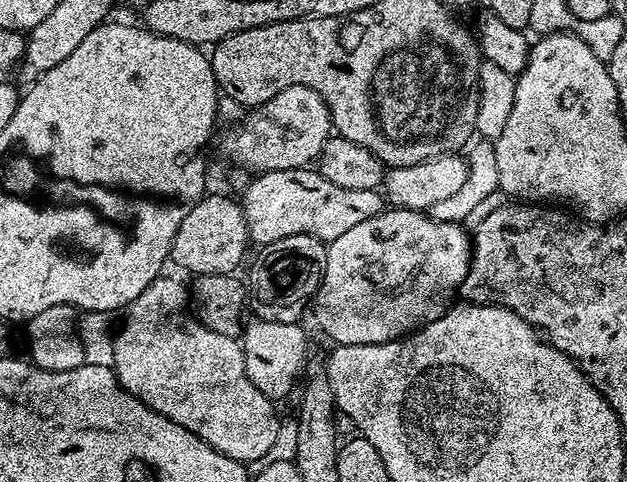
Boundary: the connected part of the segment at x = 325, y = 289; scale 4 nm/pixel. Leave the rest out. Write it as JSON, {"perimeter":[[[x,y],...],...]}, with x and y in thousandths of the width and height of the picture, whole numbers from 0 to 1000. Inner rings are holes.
{"perimeter":[[[612,432],[611,440],[595,446],[595,454],[582,454],[582,463],[569,463],[569,471],[550,479],[550,488],[537,488],[537,496],[531,496],[522,508],[518,571],[515,573],[515,585],[509,589],[509,606],[499,618],[502,666],[515,680],[517,695],[534,716],[593,716],[595,712],[635,707],[651,697],[657,687],[703,662],[703,654],[713,647],[716,635],[727,622],[729,610],[738,598],[738,581],[751,552],[753,506],[753,494],[737,465],[722,459],[699,459],[679,440],[665,434]]]}

